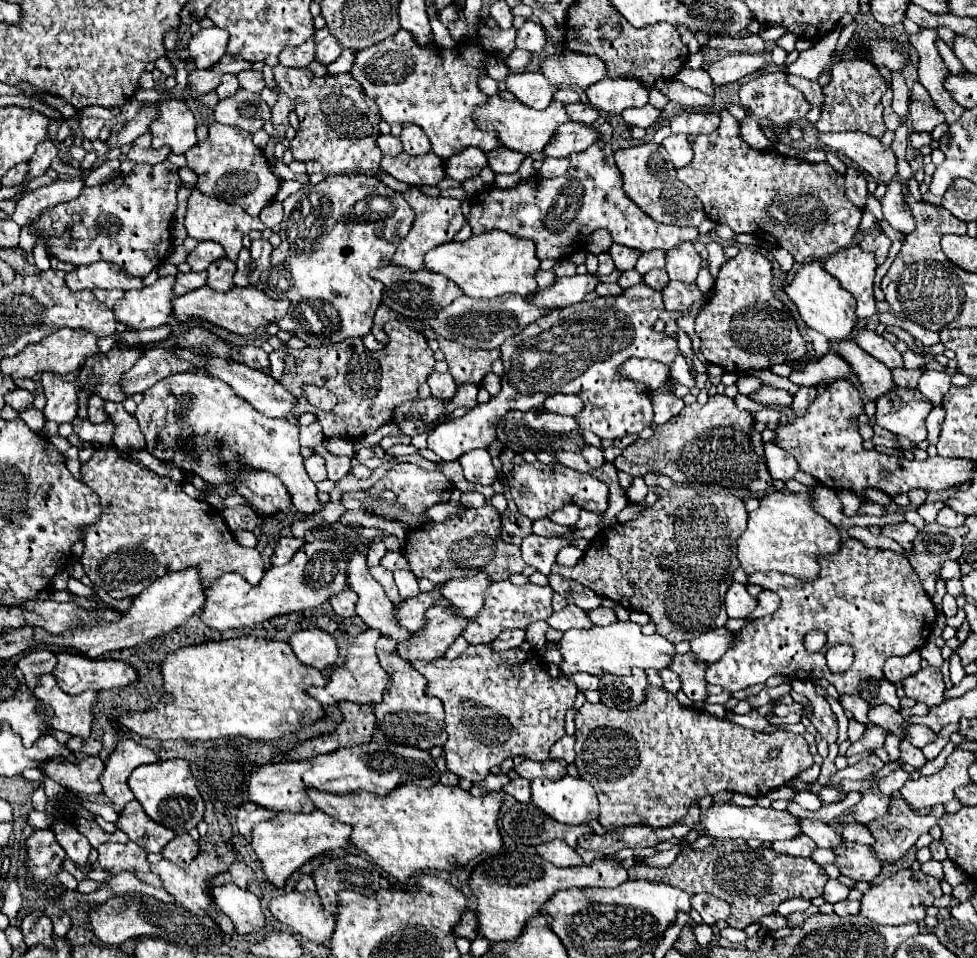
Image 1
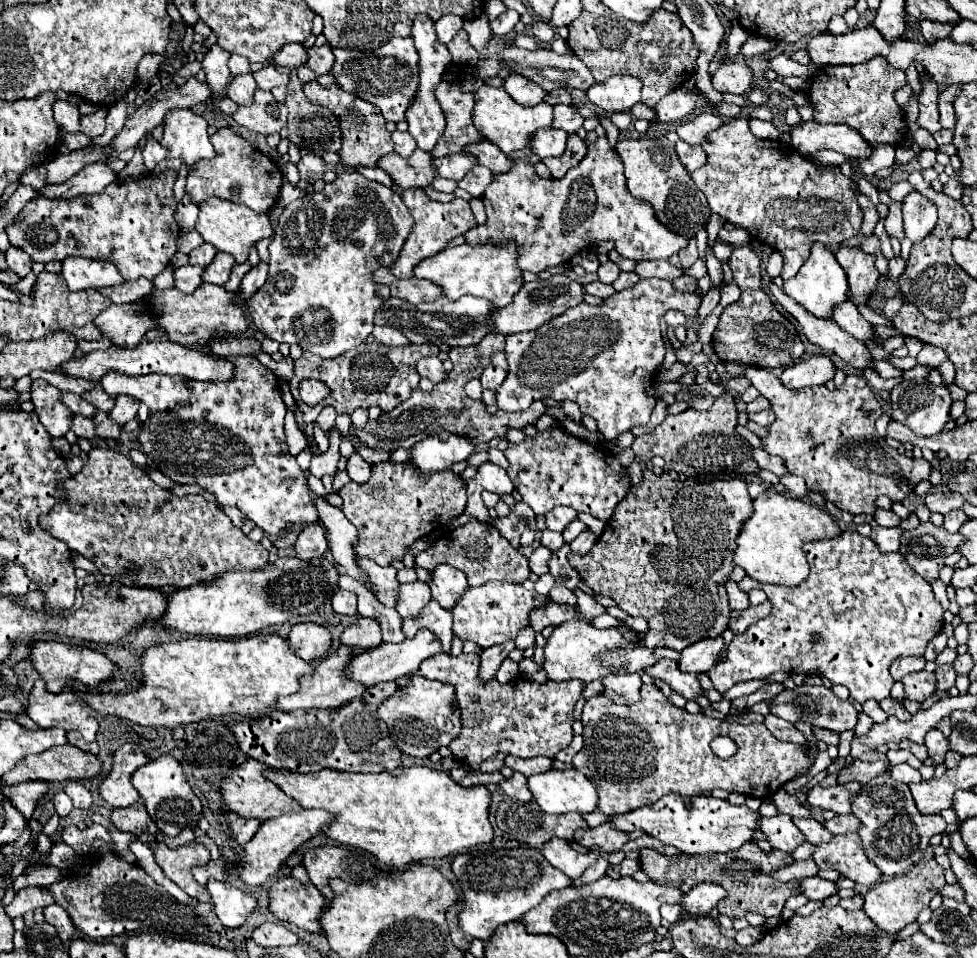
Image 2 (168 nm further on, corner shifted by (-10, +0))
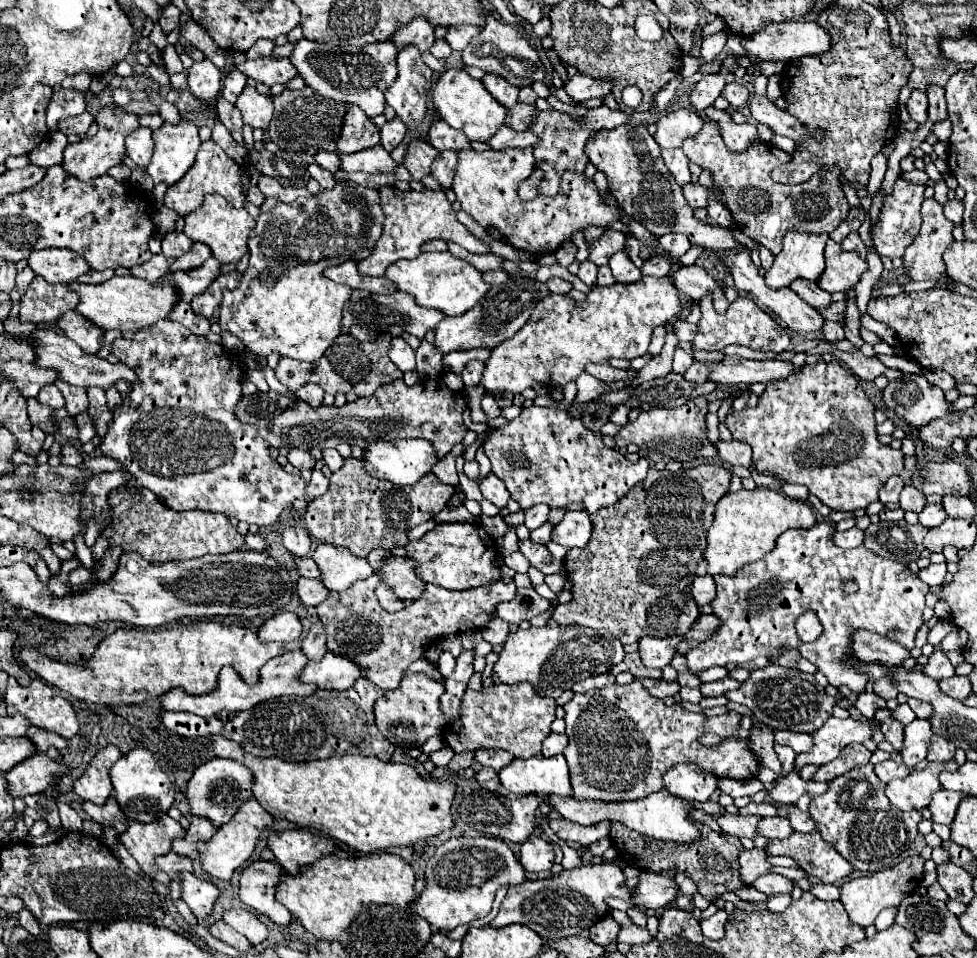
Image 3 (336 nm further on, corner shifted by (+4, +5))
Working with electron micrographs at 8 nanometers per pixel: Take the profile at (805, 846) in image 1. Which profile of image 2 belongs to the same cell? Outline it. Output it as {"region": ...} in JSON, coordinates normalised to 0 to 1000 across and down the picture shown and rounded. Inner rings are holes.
{"region":[[[798,850],[792,854],[780,854],[778,866],[786,873],[786,879],[790,885],[807,889],[807,891],[825,879],[825,873],[817,866],[817,862],[805,850]]]}

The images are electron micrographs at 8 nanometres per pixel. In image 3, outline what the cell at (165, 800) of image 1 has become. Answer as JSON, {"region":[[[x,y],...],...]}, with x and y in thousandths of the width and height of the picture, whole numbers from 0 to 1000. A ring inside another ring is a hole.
{"region":[[[147,780],[135,782],[125,788],[113,803],[113,815],[117,822],[117,832],[131,855],[139,855],[143,859],[154,859],[170,851],[170,847],[178,838],[178,819],[174,817],[172,809],[164,803],[158,794],[156,786]]]}

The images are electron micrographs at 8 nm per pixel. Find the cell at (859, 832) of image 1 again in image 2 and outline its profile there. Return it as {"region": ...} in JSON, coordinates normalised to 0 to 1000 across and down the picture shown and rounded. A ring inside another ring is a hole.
{"region":[[[874,850],[854,852],[852,856],[845,856],[843,862],[845,862],[852,871],[870,871],[870,868],[878,868],[880,856],[878,856]]]}

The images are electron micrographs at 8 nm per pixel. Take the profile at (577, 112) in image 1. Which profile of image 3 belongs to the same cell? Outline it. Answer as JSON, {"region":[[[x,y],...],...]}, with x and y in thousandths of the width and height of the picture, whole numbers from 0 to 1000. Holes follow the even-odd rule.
{"region":[[[528,108],[528,112],[520,114],[520,128],[518,133],[524,133],[528,137],[538,137],[538,133],[542,130],[542,122],[549,116],[547,110],[536,110],[536,108]]]}

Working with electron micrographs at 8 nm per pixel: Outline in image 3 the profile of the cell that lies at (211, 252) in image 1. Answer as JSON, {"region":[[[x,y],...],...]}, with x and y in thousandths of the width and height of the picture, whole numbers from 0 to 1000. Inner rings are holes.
{"region":[[[172,243],[166,247],[166,264],[174,270],[174,268],[186,268],[192,260],[197,258],[197,249],[192,249],[188,243]]]}

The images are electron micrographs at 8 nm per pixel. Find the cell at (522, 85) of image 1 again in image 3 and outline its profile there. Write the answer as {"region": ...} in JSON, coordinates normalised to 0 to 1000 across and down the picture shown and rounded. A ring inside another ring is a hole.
{"region":[[[497,76],[497,78],[493,80],[493,87],[495,87],[497,95],[504,97],[504,101],[506,101],[510,108],[514,108],[518,114],[522,114],[522,112],[528,110],[528,105],[530,105],[530,95],[532,95],[530,91],[522,89],[520,85],[516,85],[516,82],[512,82],[510,78],[504,78],[504,76]]]}

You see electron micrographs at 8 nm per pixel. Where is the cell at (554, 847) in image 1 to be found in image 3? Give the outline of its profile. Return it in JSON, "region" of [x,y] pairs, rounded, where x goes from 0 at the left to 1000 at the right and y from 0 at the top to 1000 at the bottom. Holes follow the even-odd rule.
{"region":[[[542,874],[532,884],[530,897],[538,909],[563,909],[567,901],[567,888],[555,874]]]}

